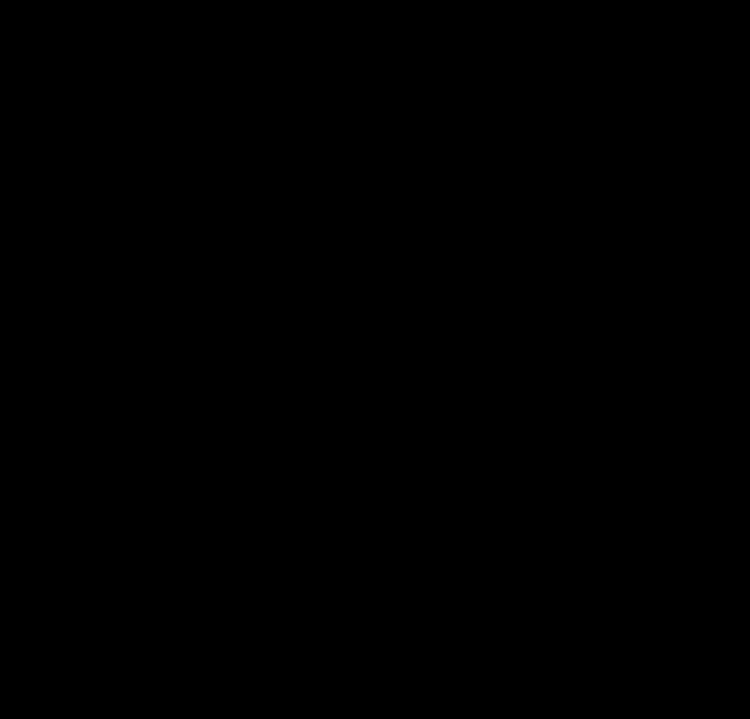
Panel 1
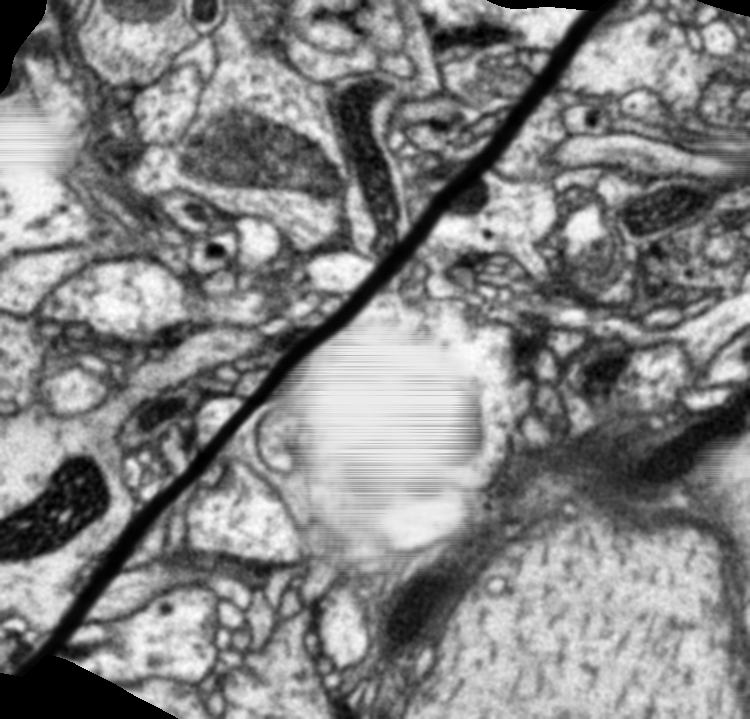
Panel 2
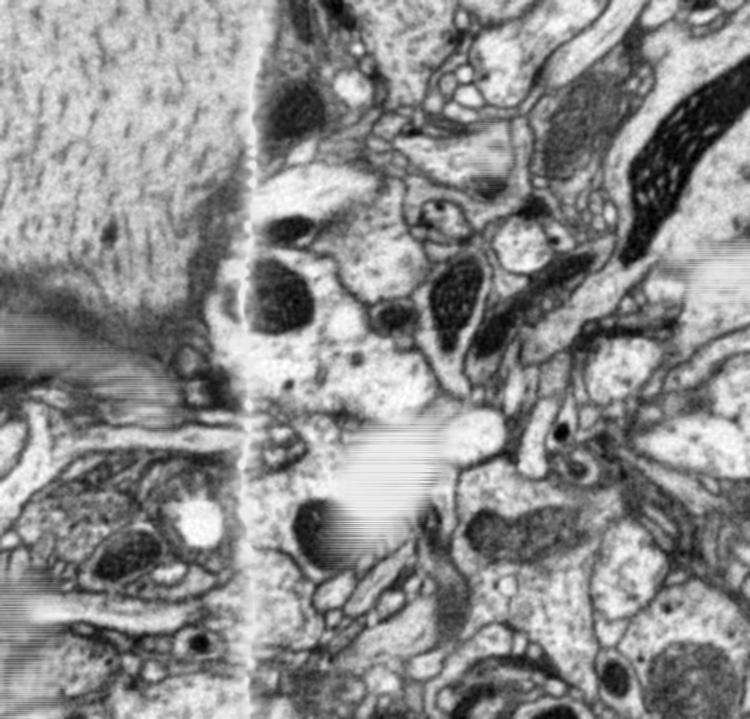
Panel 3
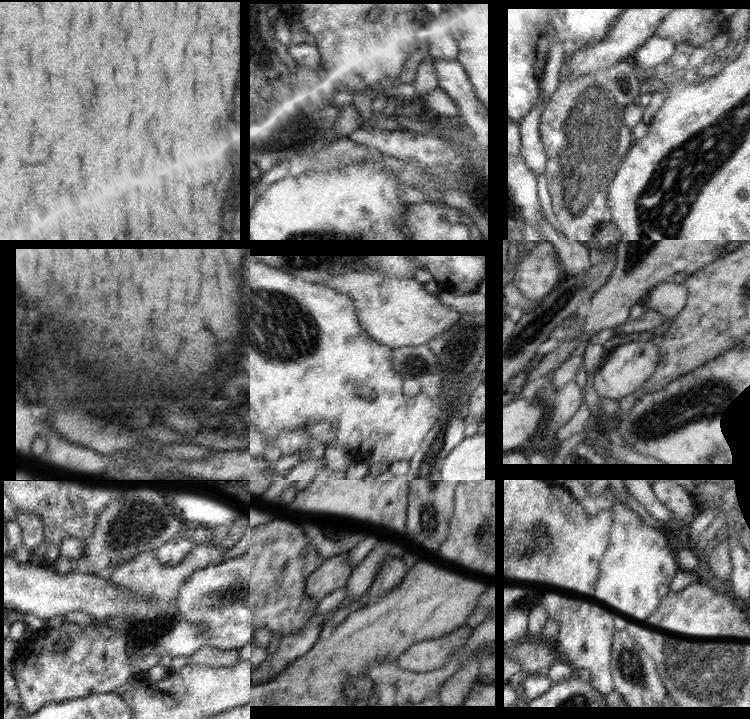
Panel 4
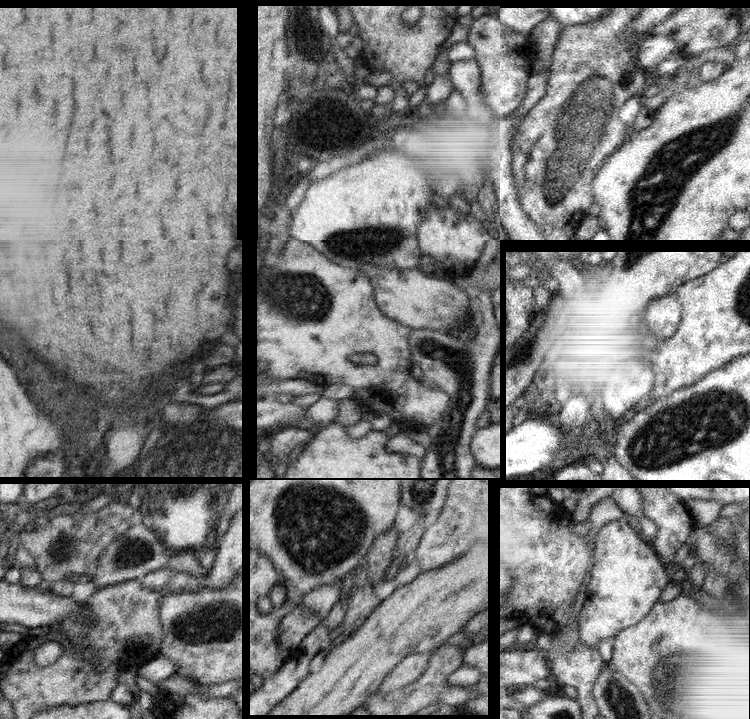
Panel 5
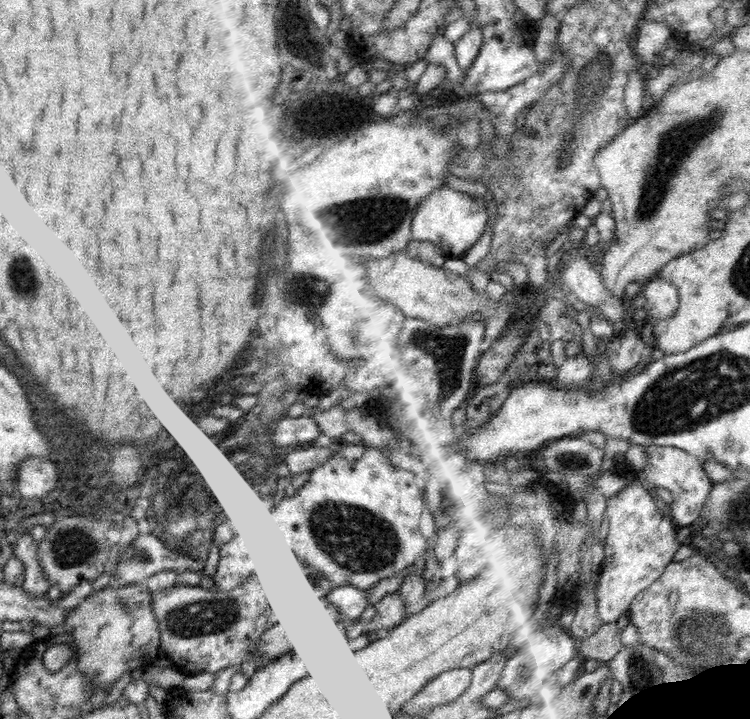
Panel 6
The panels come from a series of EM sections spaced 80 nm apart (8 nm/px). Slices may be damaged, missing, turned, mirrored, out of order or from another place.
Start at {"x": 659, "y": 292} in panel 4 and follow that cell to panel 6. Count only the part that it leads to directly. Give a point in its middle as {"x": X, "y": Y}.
{"x": 661, "y": 297}

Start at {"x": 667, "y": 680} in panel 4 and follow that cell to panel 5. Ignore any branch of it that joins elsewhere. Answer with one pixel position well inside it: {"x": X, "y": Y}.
{"x": 682, "y": 659}

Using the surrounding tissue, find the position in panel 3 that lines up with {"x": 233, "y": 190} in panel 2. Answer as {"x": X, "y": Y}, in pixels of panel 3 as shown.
{"x": 553, "y": 498}

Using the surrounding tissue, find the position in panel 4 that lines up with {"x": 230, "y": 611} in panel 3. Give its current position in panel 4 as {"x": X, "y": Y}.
{"x": 233, "y": 592}

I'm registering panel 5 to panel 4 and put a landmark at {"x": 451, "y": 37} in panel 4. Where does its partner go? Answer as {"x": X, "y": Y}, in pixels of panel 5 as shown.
{"x": 470, "y": 45}

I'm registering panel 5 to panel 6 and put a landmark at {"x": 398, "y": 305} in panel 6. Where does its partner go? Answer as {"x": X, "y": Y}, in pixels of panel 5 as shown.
{"x": 411, "y": 319}

